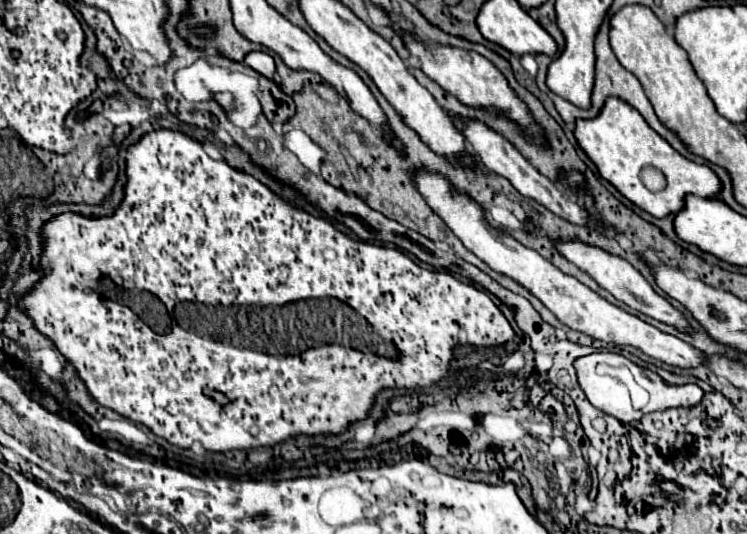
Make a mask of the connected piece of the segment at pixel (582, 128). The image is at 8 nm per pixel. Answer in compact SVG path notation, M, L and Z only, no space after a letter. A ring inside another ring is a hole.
M610 97L598 117L588 121L578 119L574 135L582 151L598 167L600 175L606 181L610 181L634 205L652 213L654 217L666 217L670 213L678 213L684 205L686 195L716 199L722 191L722 181L708 165L694 163L684 155L680 155L666 139L662 139L658 133L654 133L654 129L650 129L650 125L646 125L646 119L632 105L628 105L618 97ZM642 165L654 165L660 171L664 171L668 187L660 193L648 191L640 181Z

